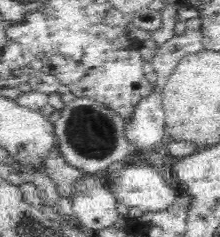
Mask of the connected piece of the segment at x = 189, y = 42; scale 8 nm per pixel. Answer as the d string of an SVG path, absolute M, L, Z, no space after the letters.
M186 28L182 34L174 34L170 40L161 44L156 50L155 57L150 62L153 72L166 79L184 55L202 49L204 49L203 33L200 30Z

